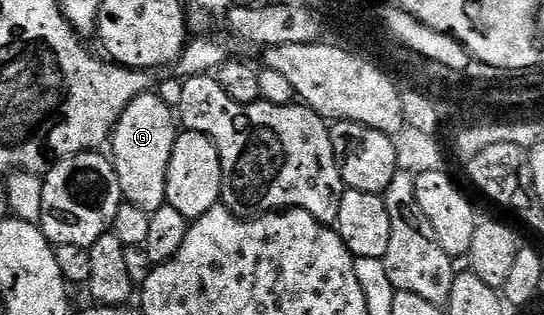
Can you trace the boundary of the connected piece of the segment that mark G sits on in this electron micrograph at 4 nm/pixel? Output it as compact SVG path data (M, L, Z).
M145 93L134 97L134 101L126 105L110 140L110 158L118 173L118 185L125 203L133 203L138 209L149 213L165 206L166 173L177 134L177 116L173 108L161 101L159 94Z

